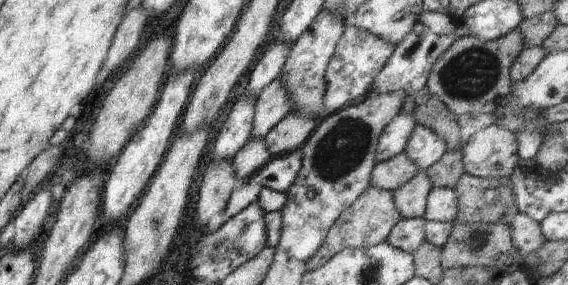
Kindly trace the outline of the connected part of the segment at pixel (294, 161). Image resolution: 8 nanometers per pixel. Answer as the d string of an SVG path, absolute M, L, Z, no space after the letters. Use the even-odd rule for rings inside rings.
M300 149L283 156L272 157L261 170L249 178L251 184L259 184L275 192L285 193L295 182L302 167L302 152Z

